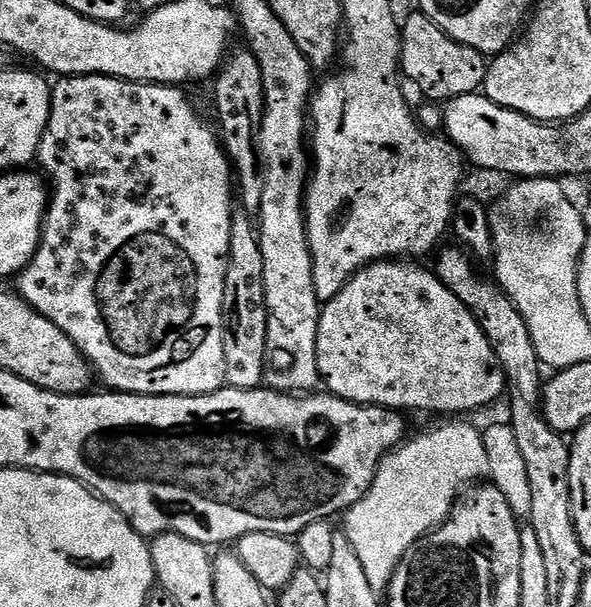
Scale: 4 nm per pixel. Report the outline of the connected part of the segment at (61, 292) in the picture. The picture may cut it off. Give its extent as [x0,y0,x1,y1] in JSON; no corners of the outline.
[16,76,235,396]

